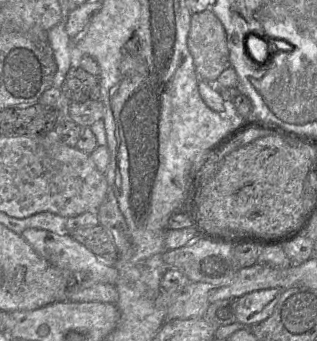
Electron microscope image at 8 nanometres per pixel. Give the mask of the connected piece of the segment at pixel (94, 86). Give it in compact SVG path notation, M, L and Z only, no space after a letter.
M70 67L60 89L70 102L101 100L99 79L81 67Z

